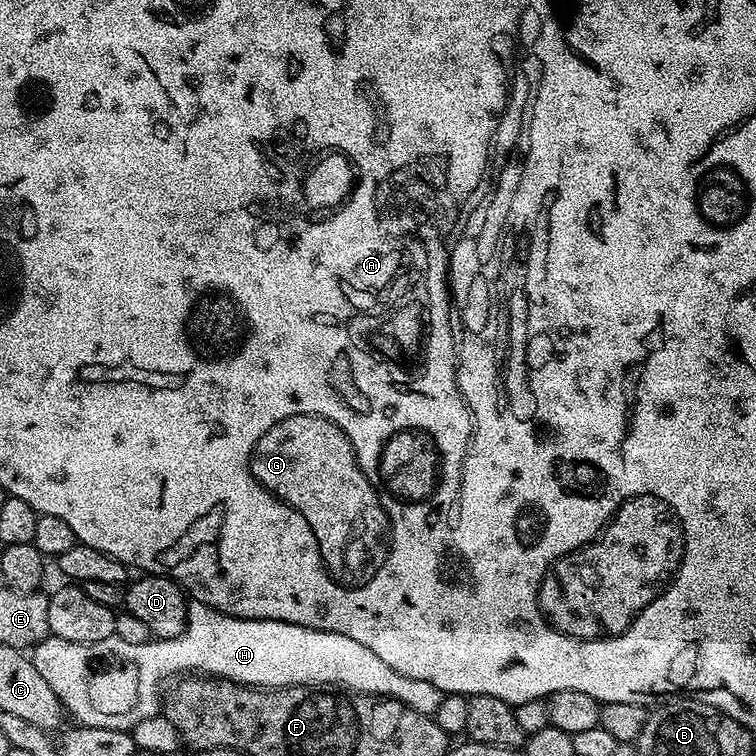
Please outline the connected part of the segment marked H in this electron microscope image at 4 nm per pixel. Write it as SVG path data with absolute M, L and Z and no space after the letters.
M199 602L189 603L188 621L182 630L182 634L178 634L169 640L157 640L153 638L145 642L142 646L134 646L130 642L122 642L122 638L114 635L106 638L102 642L83 644L82 642L66 642L66 638L58 638L50 634L44 641L31 649L30 659L34 667L38 670L38 674L42 674L42 678L46 678L46 682L50 682L50 690L54 690L54 694L58 694L60 703L64 705L67 715L69 717L73 716L73 721L76 724L106 726L110 730L131 730L135 728L138 722L157 715L162 708L162 692L160 696L160 687L164 683L167 685L169 681L179 677L181 674L207 674L217 678L233 680L236 684L246 684L249 688L289 688L295 684L298 686L335 686L337 689L347 690L348 692L364 692L367 696L389 696L391 700L402 702L406 706L410 706L414 711L425 714L434 714L438 710L442 695L437 688L430 686L430 682L422 682L418 678L406 678L406 674L398 674L398 670L390 670L390 666L386 666L386 662L382 662L382 658L378 658L378 654L373 654L368 647L362 646L362 642L354 642L354 638L346 638L346 634L323 632L317 628L303 628L297 624L287 624L281 620L243 620L237 616L228 616L224 612L214 610L210 606Z

